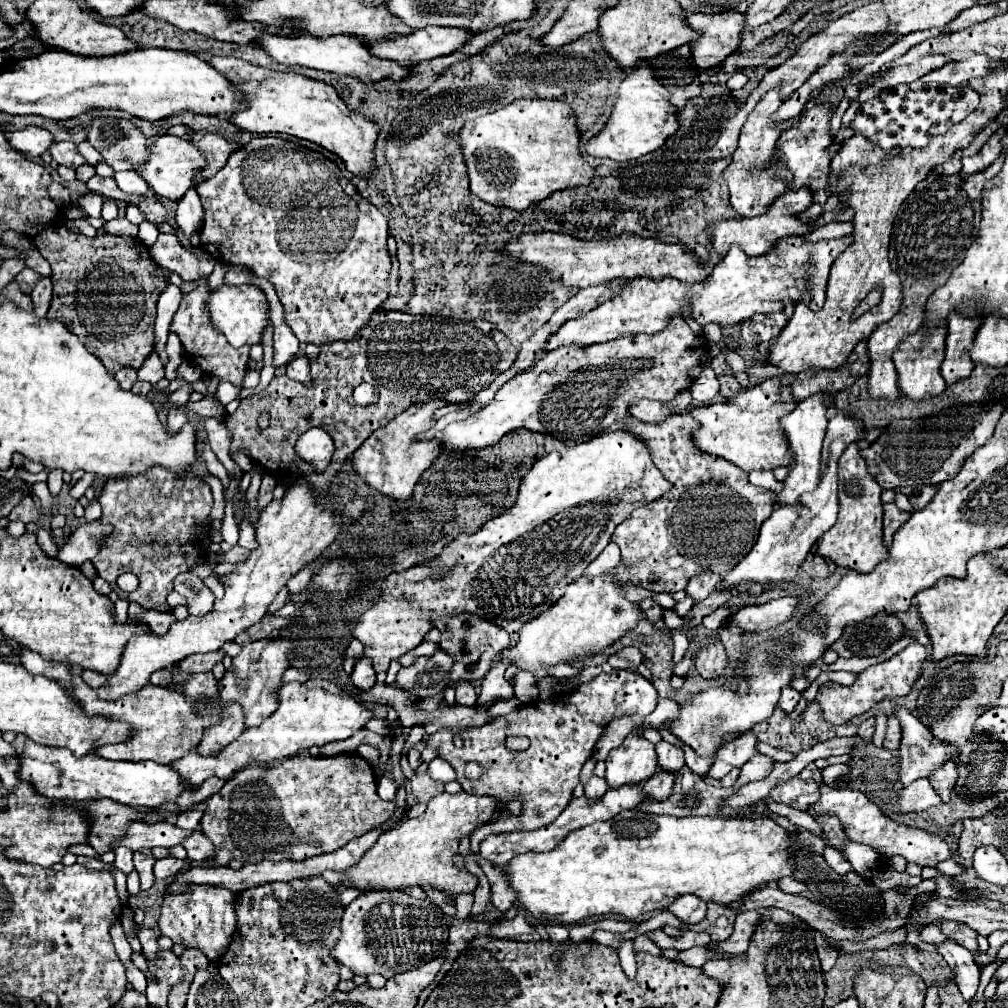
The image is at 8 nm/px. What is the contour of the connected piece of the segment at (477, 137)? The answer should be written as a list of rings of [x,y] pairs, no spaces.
[[[514,100],[496,112],[468,120],[456,140],[468,168],[470,192],[494,206],[526,210],[556,190],[590,184],[594,176],[580,156],[572,110],[560,100]]]

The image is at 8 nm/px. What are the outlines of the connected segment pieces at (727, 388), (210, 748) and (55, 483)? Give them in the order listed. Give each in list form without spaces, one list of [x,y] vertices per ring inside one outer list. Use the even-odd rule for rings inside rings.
[[[724,372],[722,376],[718,376],[718,380],[720,380],[720,394],[724,396],[724,398],[730,398],[730,396],[734,396],[736,392],[740,392],[740,382],[736,380],[736,376],[732,376],[732,372]]]
[[[228,702],[220,716],[218,722],[212,724],[210,728],[206,728],[202,742],[198,744],[198,752],[202,756],[210,756],[220,752],[220,748],[224,748],[226,744],[230,744],[234,738],[238,738],[244,730],[244,716],[242,716],[242,706]]]
[[[60,468],[50,470],[50,474],[48,474],[48,488],[50,488],[52,494],[60,492],[60,488],[62,488],[62,472],[60,472]]]

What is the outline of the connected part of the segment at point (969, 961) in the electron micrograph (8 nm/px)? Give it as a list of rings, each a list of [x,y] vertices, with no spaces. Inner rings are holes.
[[[952,940],[938,944],[938,952],[944,956],[948,964],[954,966],[952,970],[954,970],[954,976],[956,976],[956,982],[958,982],[958,988],[964,1000],[972,1000],[978,990],[978,982],[980,982],[980,968],[976,966],[972,952],[958,946]]]

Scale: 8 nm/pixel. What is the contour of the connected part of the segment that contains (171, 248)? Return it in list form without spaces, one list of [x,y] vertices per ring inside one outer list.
[[[160,234],[156,244],[150,246],[150,256],[158,266],[176,272],[184,280],[198,280],[202,276],[210,276],[214,268],[208,262],[198,262],[198,256],[184,248],[178,236],[172,234]]]

